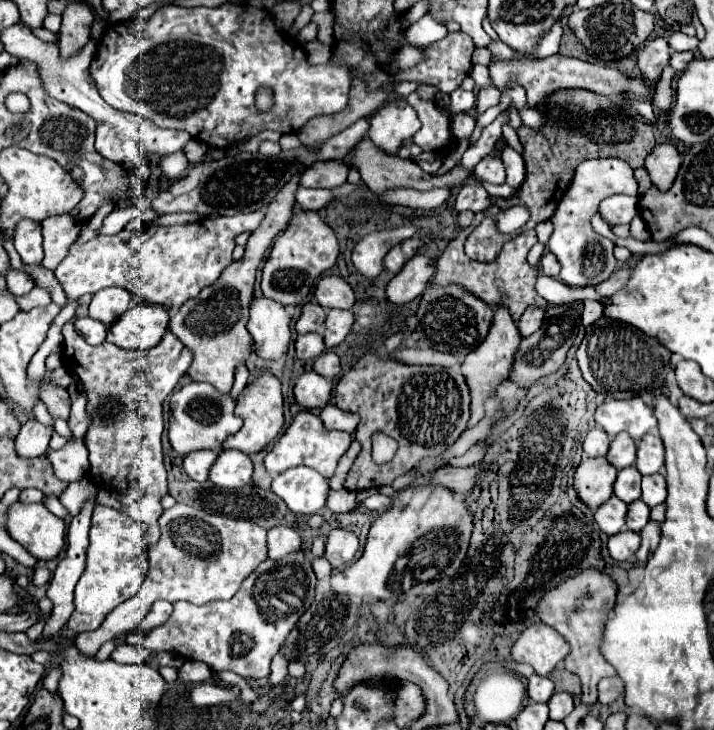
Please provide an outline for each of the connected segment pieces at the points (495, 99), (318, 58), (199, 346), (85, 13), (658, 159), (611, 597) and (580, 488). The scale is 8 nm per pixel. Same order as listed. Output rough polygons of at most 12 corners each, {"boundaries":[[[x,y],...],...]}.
{"boundaries":[[[494,84],[481,89],[476,101],[478,114],[497,105],[501,92]],[[315,40],[305,45],[307,60],[317,65],[330,59],[331,47]],[[299,169],[267,205],[243,259],[187,301],[169,331],[189,379],[223,395],[251,355],[257,265],[293,215]],[[83,3],[63,11],[59,53],[79,53],[91,39],[95,15]],[[671,143],[657,145],[645,159],[653,185],[671,187],[681,155]],[[581,569],[559,581],[535,615],[569,641],[565,669],[579,675],[581,703],[617,675],[599,653],[617,583]],[[583,457],[573,487],[593,511],[613,495],[617,469]]]}

